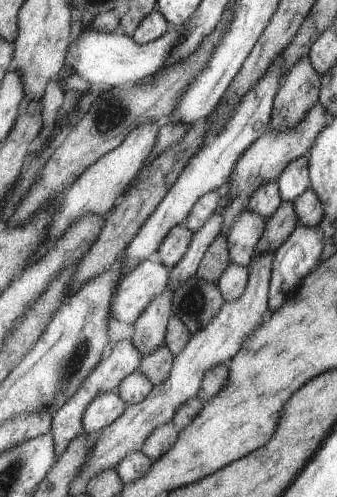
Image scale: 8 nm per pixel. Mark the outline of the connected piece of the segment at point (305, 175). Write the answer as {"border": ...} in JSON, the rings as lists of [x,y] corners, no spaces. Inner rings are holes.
{"border":[[[308,155],[291,162],[278,180],[283,201],[294,202],[311,187]]]}

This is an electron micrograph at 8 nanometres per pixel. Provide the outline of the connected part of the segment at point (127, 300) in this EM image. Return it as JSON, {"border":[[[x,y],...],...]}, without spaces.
{"border":[[[157,258],[143,260],[129,273],[125,273],[117,286],[116,296],[112,301],[111,316],[117,321],[135,325],[149,304],[165,290],[169,284],[171,270]]]}

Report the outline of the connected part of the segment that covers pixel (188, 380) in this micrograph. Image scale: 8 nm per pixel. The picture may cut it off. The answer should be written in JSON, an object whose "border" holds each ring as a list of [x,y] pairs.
{"border":[[[275,253],[257,254],[249,264],[250,276],[245,293],[238,299],[227,301],[217,315],[189,340],[185,349],[174,358],[174,366],[166,382],[155,385],[151,395],[140,404],[129,405],[115,423],[105,428],[96,437],[88,462],[85,464],[81,479],[91,481],[98,473],[106,469],[115,469],[121,460],[131,452],[143,452],[143,446],[149,436],[166,423],[172,423],[177,410],[186,401],[198,397],[205,374],[217,364],[227,364],[242,348],[246,337],[258,328],[267,312],[270,311],[270,285],[272,269],[276,260]]]}

